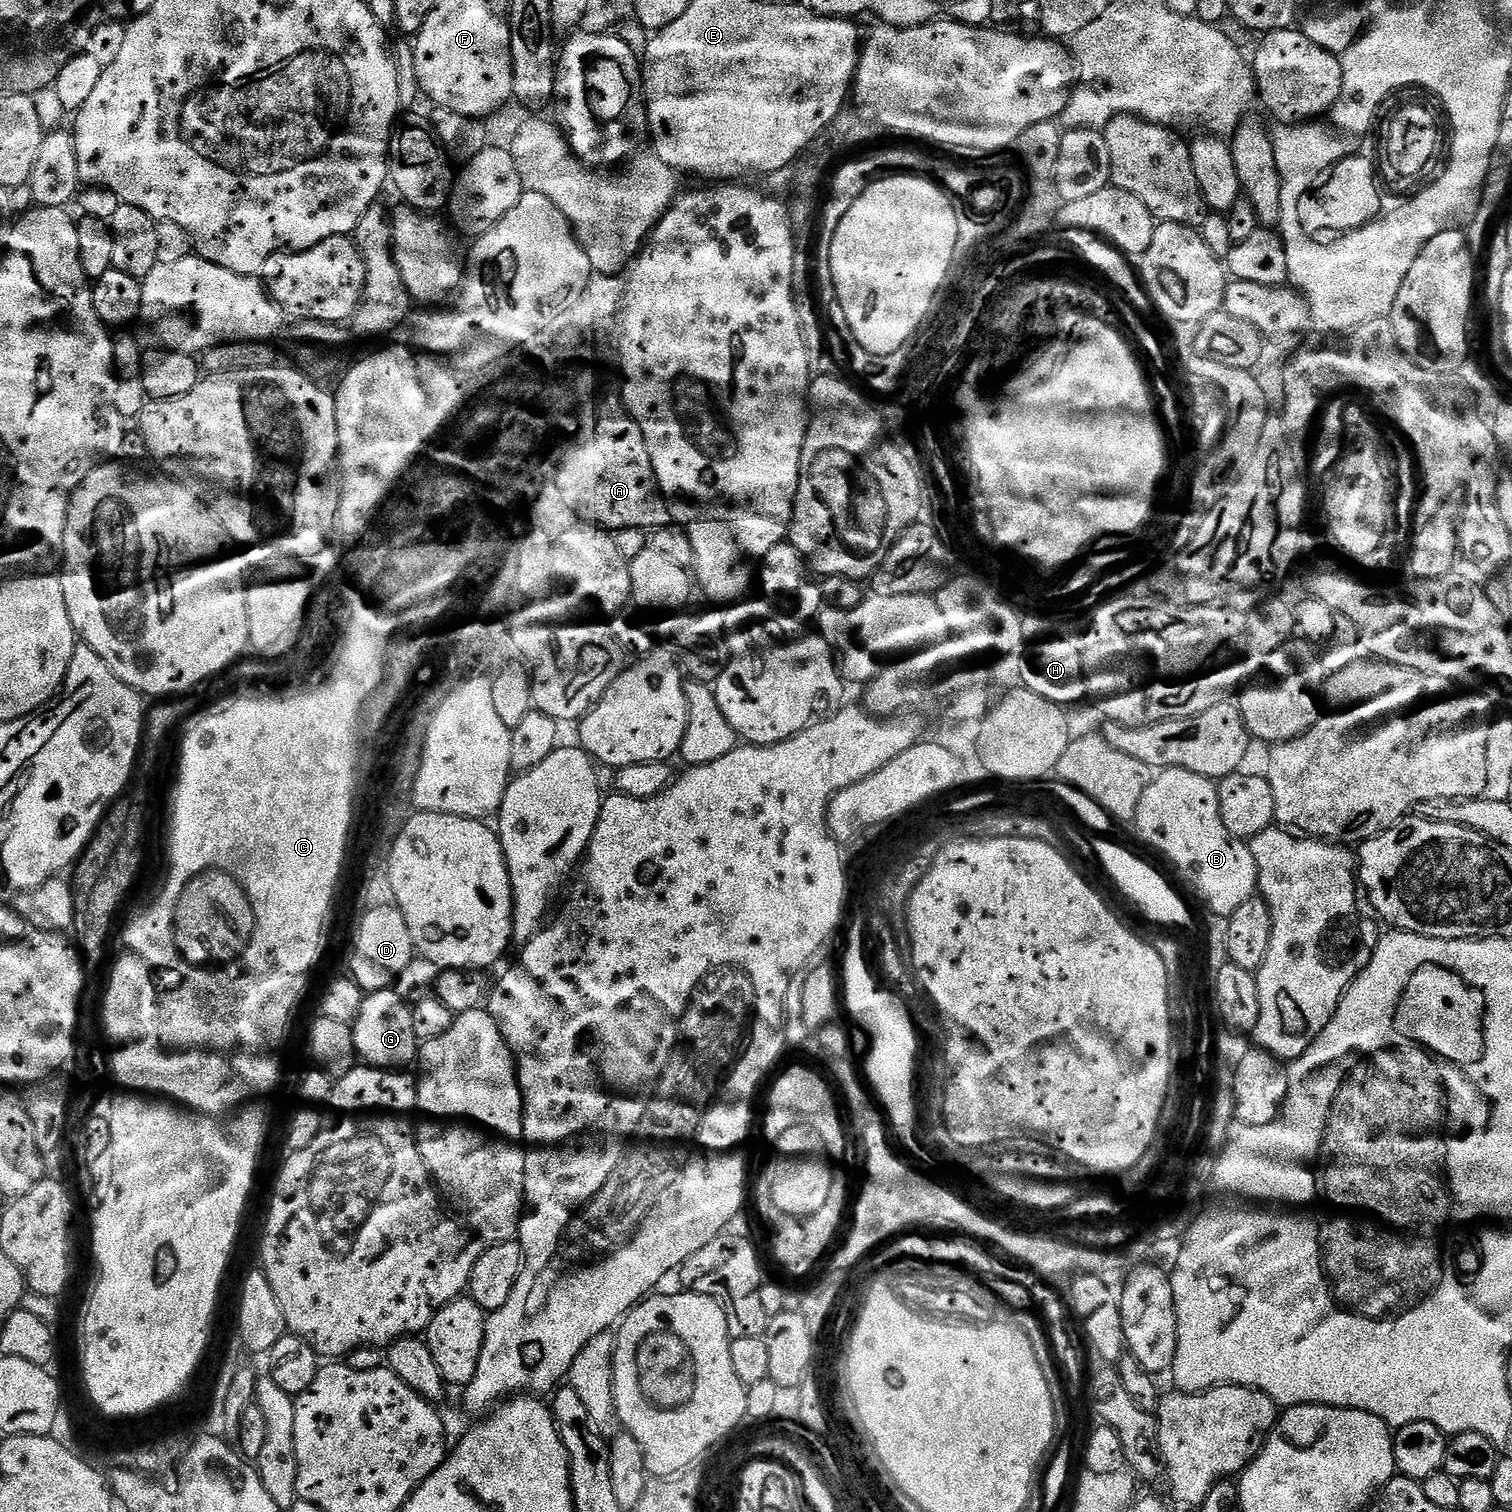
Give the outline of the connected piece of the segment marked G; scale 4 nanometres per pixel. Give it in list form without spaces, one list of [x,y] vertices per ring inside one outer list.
[[[394,990],[369,992],[362,1002],[362,1010],[352,1025],[357,1057],[365,1065],[385,1070],[400,1070],[418,1056],[418,1042],[414,1038],[414,1018],[409,1004]]]

